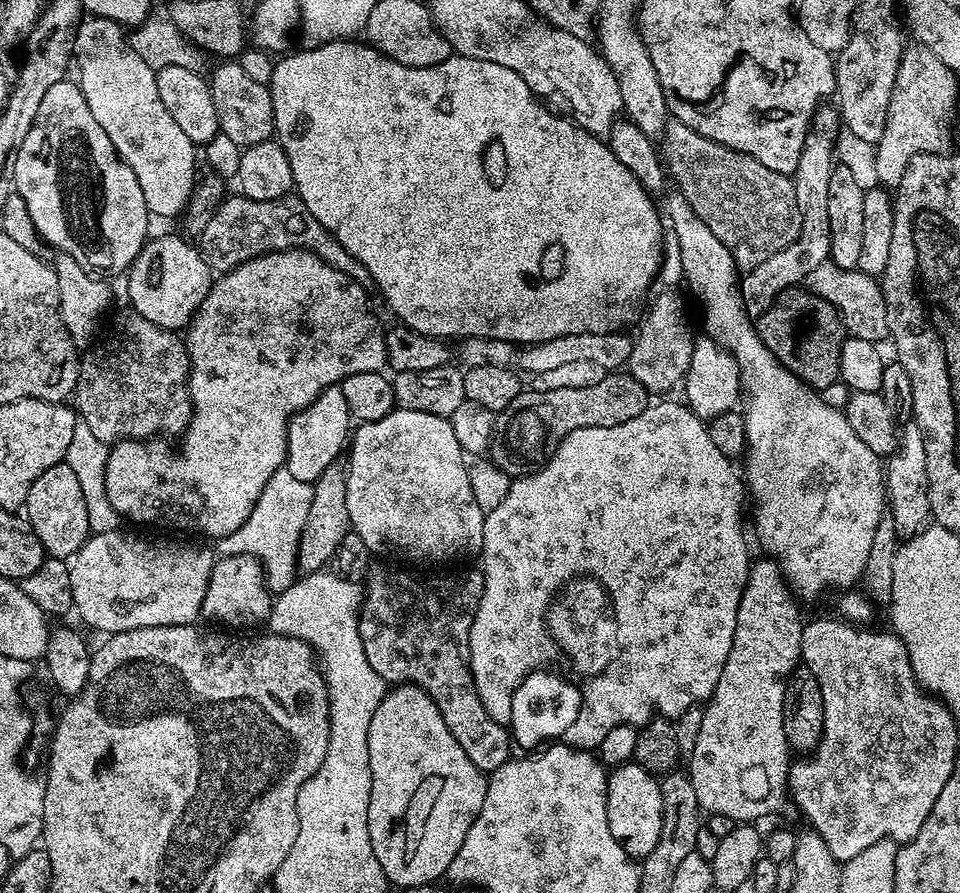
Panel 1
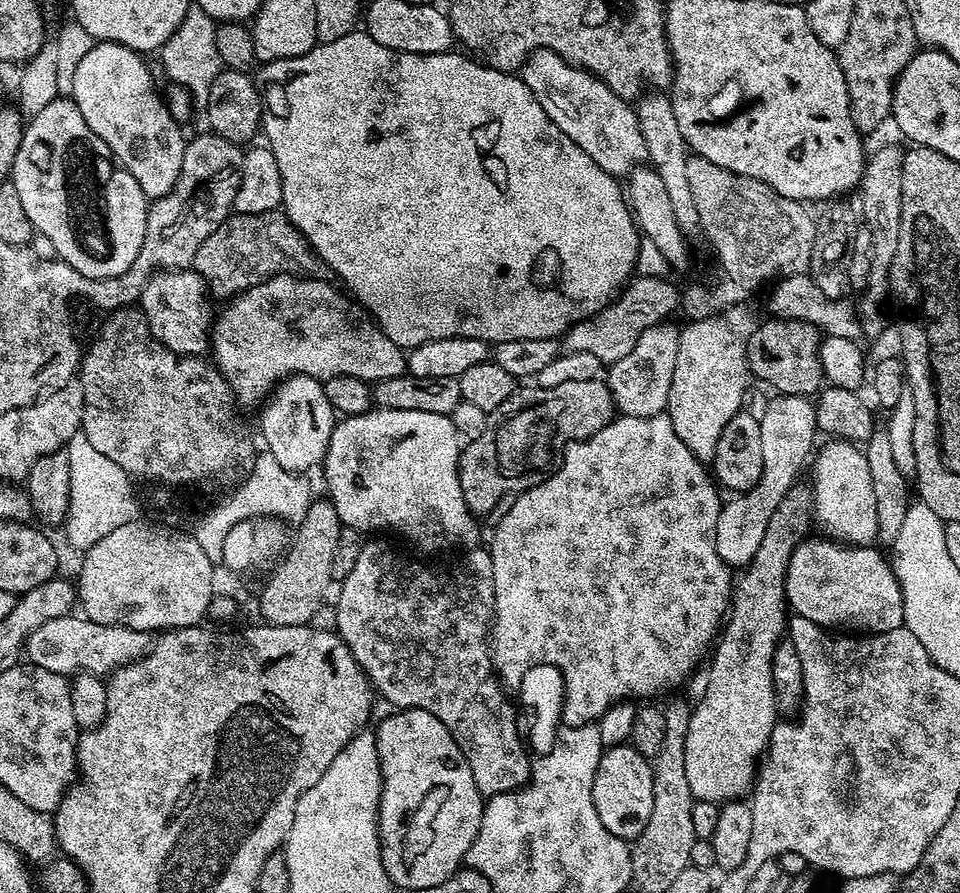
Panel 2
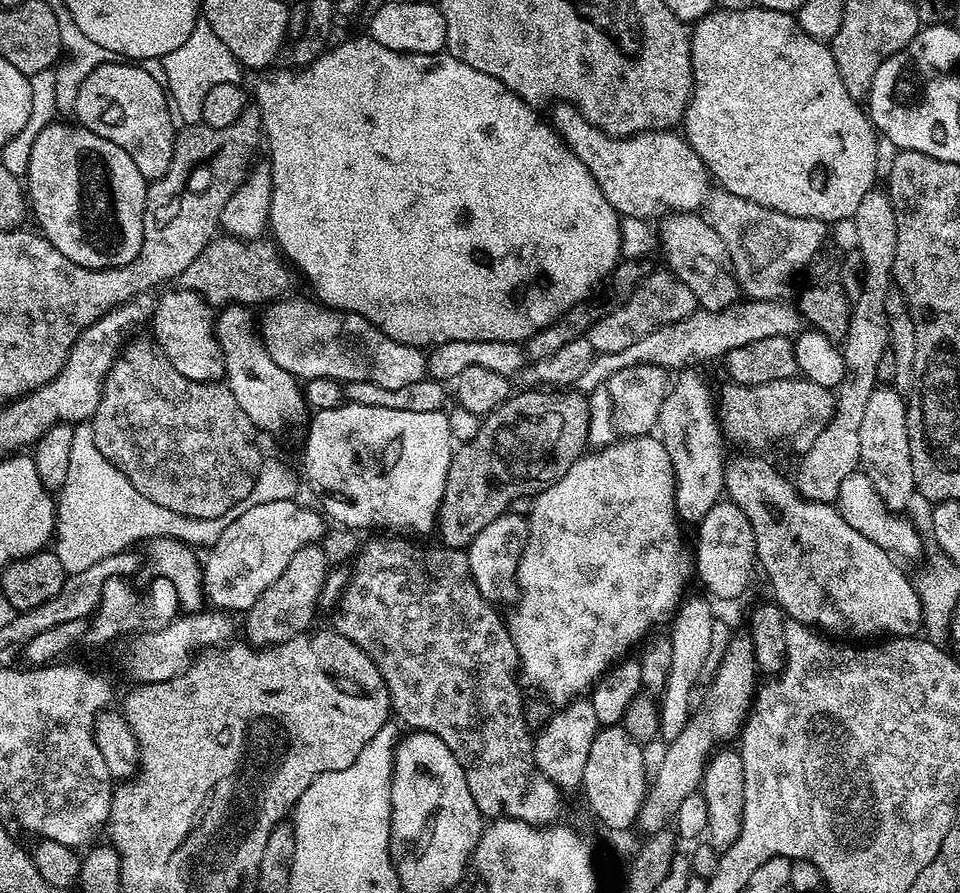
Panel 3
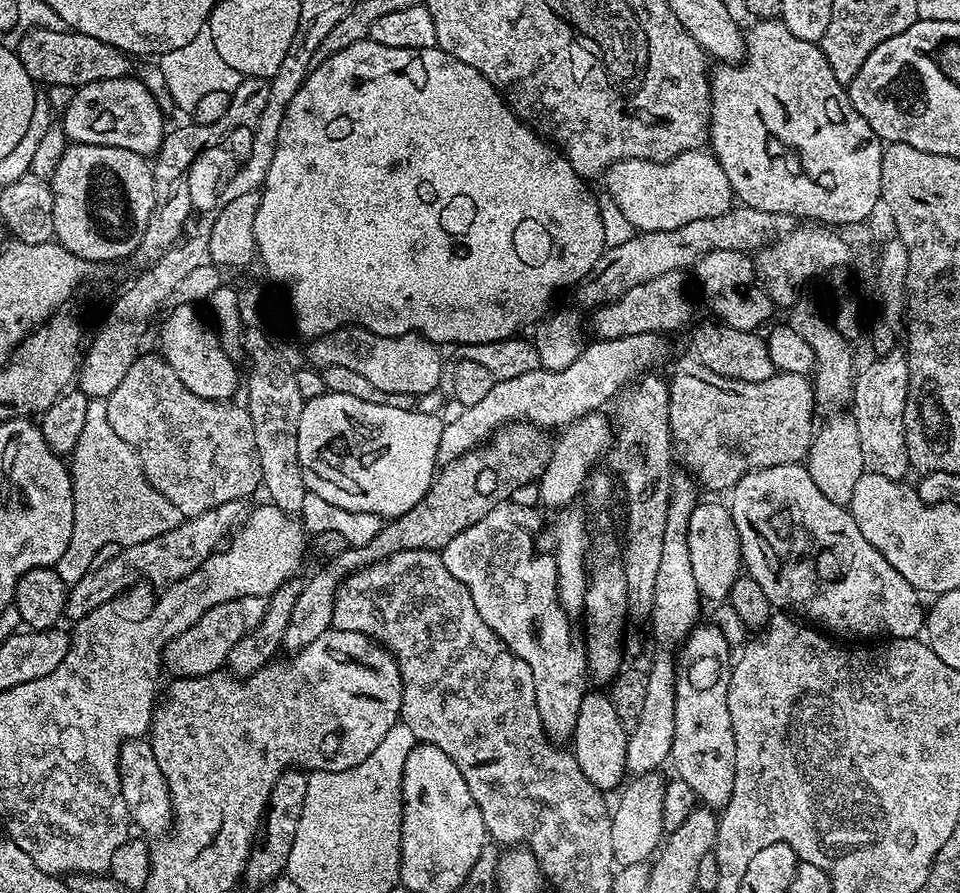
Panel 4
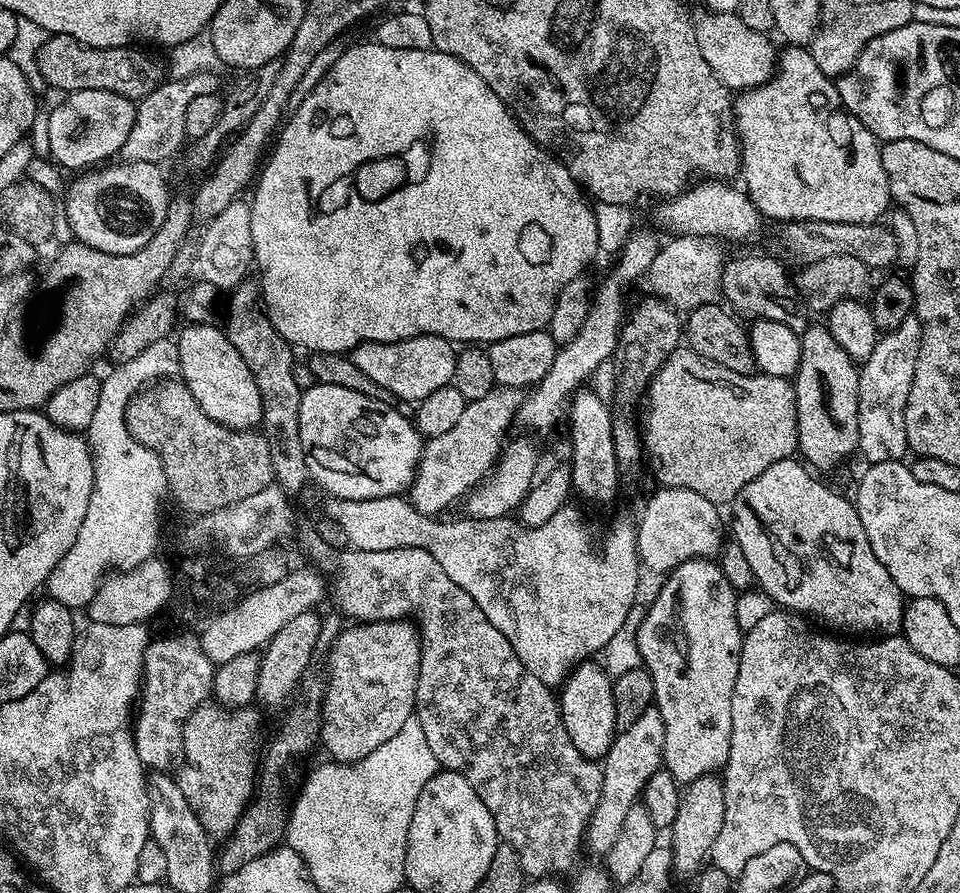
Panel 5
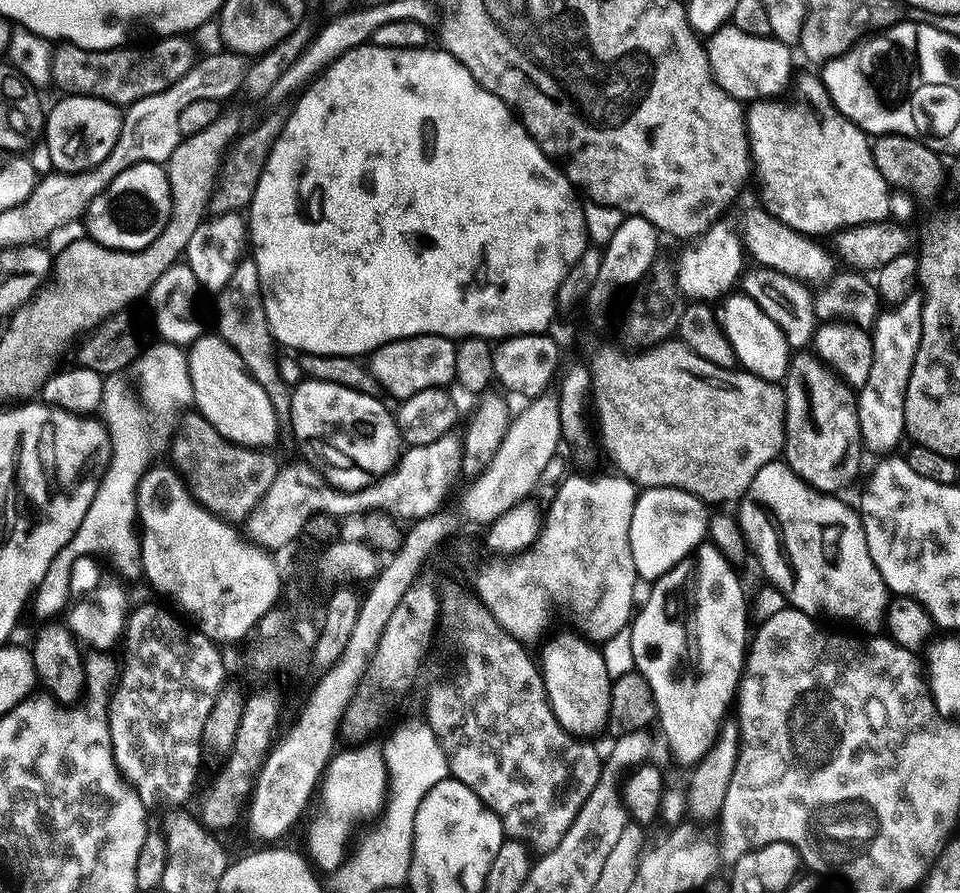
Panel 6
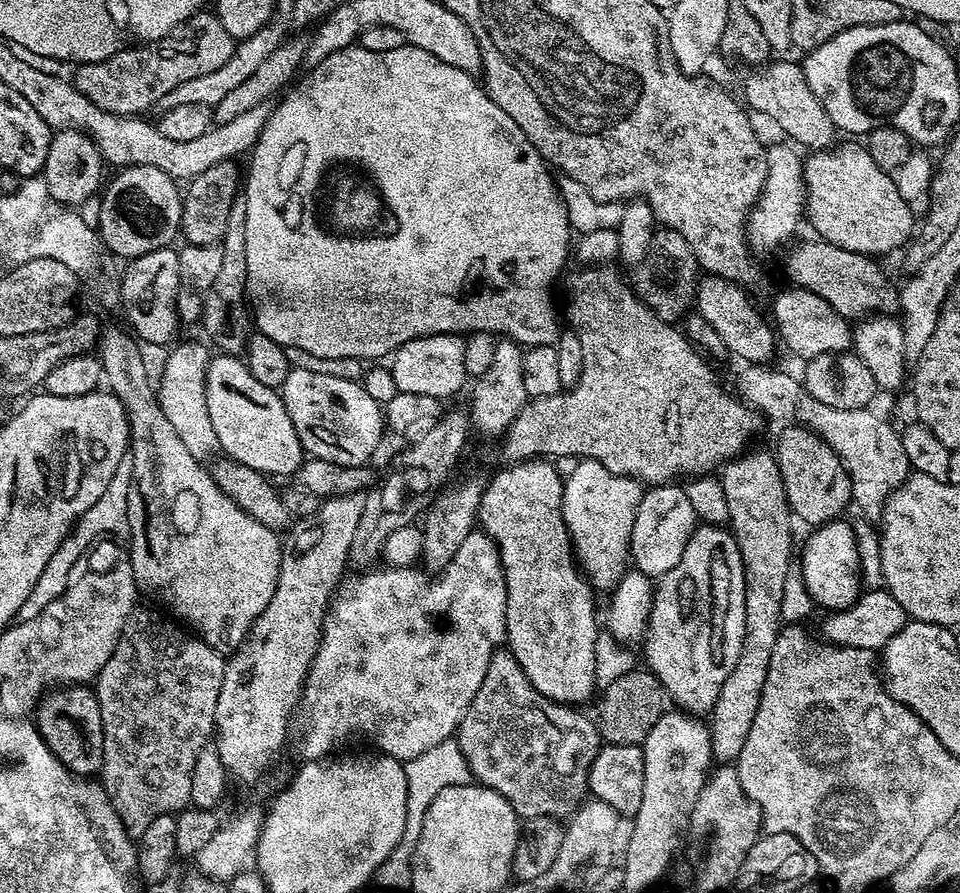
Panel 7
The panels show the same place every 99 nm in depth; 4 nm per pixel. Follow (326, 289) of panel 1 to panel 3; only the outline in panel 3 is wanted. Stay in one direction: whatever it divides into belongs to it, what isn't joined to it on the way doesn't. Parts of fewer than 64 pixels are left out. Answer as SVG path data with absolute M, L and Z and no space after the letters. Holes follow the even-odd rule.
M293 295L291 298L276 298L271 301L272 304L264 312L264 317L259 317L258 332L264 341L264 349L271 354L274 362L278 362L278 366L282 366L282 370L289 372L291 376L299 378L301 381L313 380L314 378L334 378L341 382L353 380L354 382L374 382L374 386L386 386L386 390L399 390L402 386L407 386L410 382L418 382L428 376L428 357L421 349L403 344L397 340L392 340L386 334L382 334L382 330L378 330L372 325L369 320L362 318L353 312L337 312L334 308L326 308L323 304L317 302L315 299L307 298L303 300L302 297Z

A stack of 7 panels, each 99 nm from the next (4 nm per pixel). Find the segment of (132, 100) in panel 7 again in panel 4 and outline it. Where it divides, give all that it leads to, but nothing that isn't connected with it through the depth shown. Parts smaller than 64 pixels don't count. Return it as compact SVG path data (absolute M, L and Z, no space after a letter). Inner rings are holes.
M40 27L25 31L21 36L20 45L15 45L14 51L22 66L26 66L26 74L30 74L37 85L70 86L77 89L90 82L133 75L133 61L128 53L81 32L56 32Z

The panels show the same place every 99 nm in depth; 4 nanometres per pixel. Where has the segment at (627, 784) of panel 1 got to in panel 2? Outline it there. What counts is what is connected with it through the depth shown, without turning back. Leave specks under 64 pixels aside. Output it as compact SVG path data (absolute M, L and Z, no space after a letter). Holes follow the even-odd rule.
M631 743L619 744L613 748L605 748L600 756L598 770L594 774L594 810L598 810L598 818L602 818L602 826L610 830L620 840L632 842L642 834L643 828L650 821L654 806L654 778L649 757L632 747Z

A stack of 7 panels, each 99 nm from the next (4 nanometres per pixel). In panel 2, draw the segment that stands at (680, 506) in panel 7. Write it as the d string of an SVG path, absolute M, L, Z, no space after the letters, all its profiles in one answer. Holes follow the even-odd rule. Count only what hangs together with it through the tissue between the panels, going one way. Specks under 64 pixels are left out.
M784 393L773 397L758 418L762 439L762 474L750 491L737 493L731 497L732 500L727 499L721 505L718 526L715 527L718 554L732 568L747 565L762 544L771 515L781 504L790 486L797 483L798 474L815 447L814 438L818 436L815 403L809 397Z

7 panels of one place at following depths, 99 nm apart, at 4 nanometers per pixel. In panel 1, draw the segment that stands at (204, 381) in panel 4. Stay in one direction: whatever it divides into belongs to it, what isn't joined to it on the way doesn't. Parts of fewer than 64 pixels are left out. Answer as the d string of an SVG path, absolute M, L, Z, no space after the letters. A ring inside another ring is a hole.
M160 236L157 240L149 239L127 269L126 275L128 275L128 296L132 299L129 300L131 308L142 314L146 322L154 322L154 326L175 333L187 329L192 323L193 316L202 306L214 283L214 273L204 261L199 247L195 243L187 244L180 236Z

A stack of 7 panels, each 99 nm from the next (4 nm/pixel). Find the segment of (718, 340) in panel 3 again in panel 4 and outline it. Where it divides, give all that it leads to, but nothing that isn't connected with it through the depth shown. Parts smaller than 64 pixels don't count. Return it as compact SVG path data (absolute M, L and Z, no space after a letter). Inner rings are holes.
M658 332L630 334L613 340L596 338L593 344L592 341L585 343L582 354L578 354L578 362L566 366L566 370L551 372L539 367L521 374L519 378L497 380L479 402L474 402L474 406L469 408L460 408L457 416L445 423L438 442L437 465L454 462L470 449L480 447L505 424L527 422L541 430L563 430L584 415L601 411L607 400L612 402L617 399L616 388L623 389L641 374L655 369L652 367L668 352L668 344L664 340L667 339Z

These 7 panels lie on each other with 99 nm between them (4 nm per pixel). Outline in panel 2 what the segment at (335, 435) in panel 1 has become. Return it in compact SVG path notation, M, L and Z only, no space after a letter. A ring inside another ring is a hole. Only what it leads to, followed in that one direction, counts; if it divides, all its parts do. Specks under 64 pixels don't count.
M290 376L281 380L260 410L263 447L278 460L279 465L290 472L304 474L308 472L307 468L315 464L317 467L323 461L338 413L330 406L330 398L326 398L321 381L313 376Z

